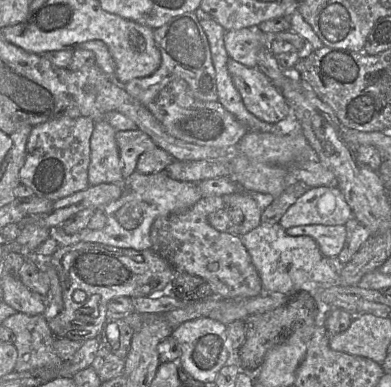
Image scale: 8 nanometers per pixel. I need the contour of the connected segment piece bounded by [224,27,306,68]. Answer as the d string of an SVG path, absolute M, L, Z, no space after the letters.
M258 27L226 31L224 44L227 54L233 60L247 66L257 67L257 54L263 47L269 48L274 40L284 40L300 51L306 39L292 30L278 33L265 33Z

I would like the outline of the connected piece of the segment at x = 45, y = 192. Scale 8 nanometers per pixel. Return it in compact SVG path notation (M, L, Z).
M84 116L77 118L62 117L33 127L26 145L25 163L19 171L20 182L28 186L36 196L53 202L85 190L89 186L90 139L94 123L94 120Z

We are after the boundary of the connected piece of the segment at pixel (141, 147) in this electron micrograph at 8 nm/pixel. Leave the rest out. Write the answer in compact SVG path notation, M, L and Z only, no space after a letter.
M139 129L117 131L115 139L122 161L122 175L124 179L136 171L136 165L140 155L156 147L153 140Z

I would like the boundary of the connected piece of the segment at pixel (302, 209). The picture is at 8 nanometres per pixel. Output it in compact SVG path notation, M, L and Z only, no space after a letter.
M312 187L291 205L280 220L284 229L321 224L345 225L353 212L338 187Z

